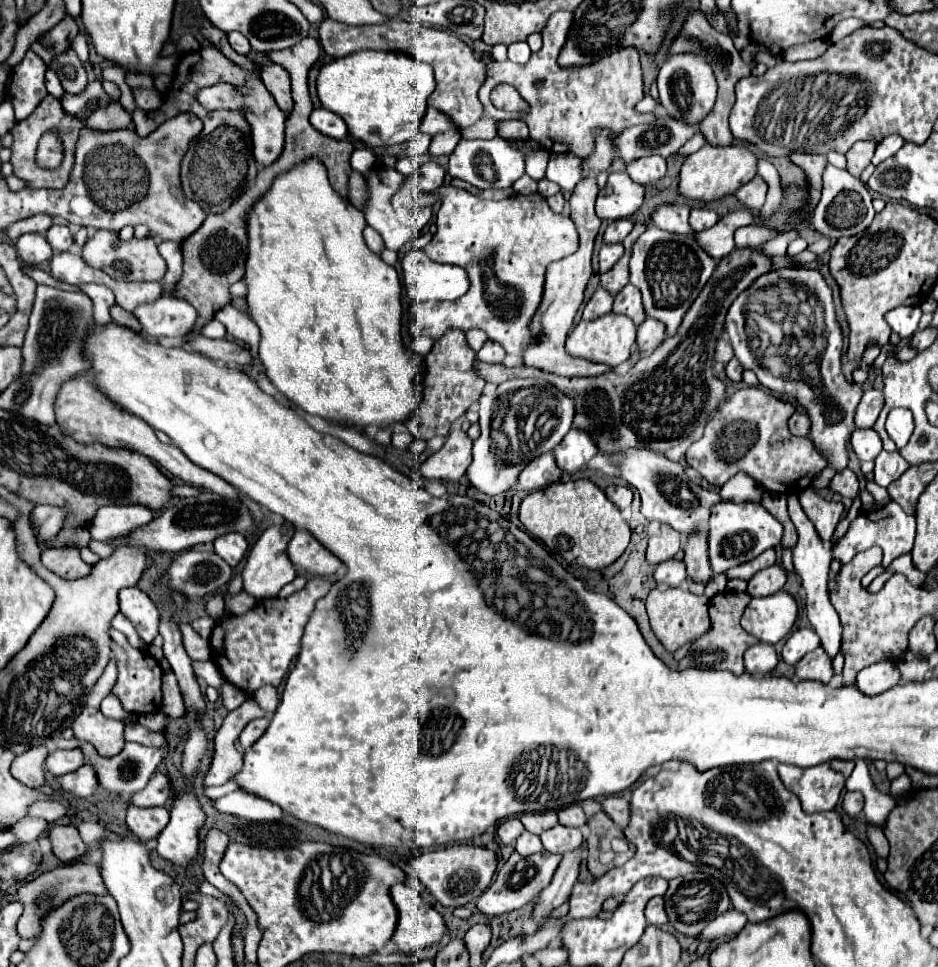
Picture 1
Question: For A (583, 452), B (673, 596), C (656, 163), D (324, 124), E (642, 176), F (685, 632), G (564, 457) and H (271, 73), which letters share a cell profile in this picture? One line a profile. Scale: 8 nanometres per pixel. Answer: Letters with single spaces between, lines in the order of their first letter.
A G
B F
C E
D
H

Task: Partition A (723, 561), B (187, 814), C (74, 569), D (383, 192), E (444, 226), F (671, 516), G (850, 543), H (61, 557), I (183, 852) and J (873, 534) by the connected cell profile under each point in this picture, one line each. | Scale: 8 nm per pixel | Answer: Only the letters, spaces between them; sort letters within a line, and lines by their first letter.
A
B I
C H
D
E
F
G J

